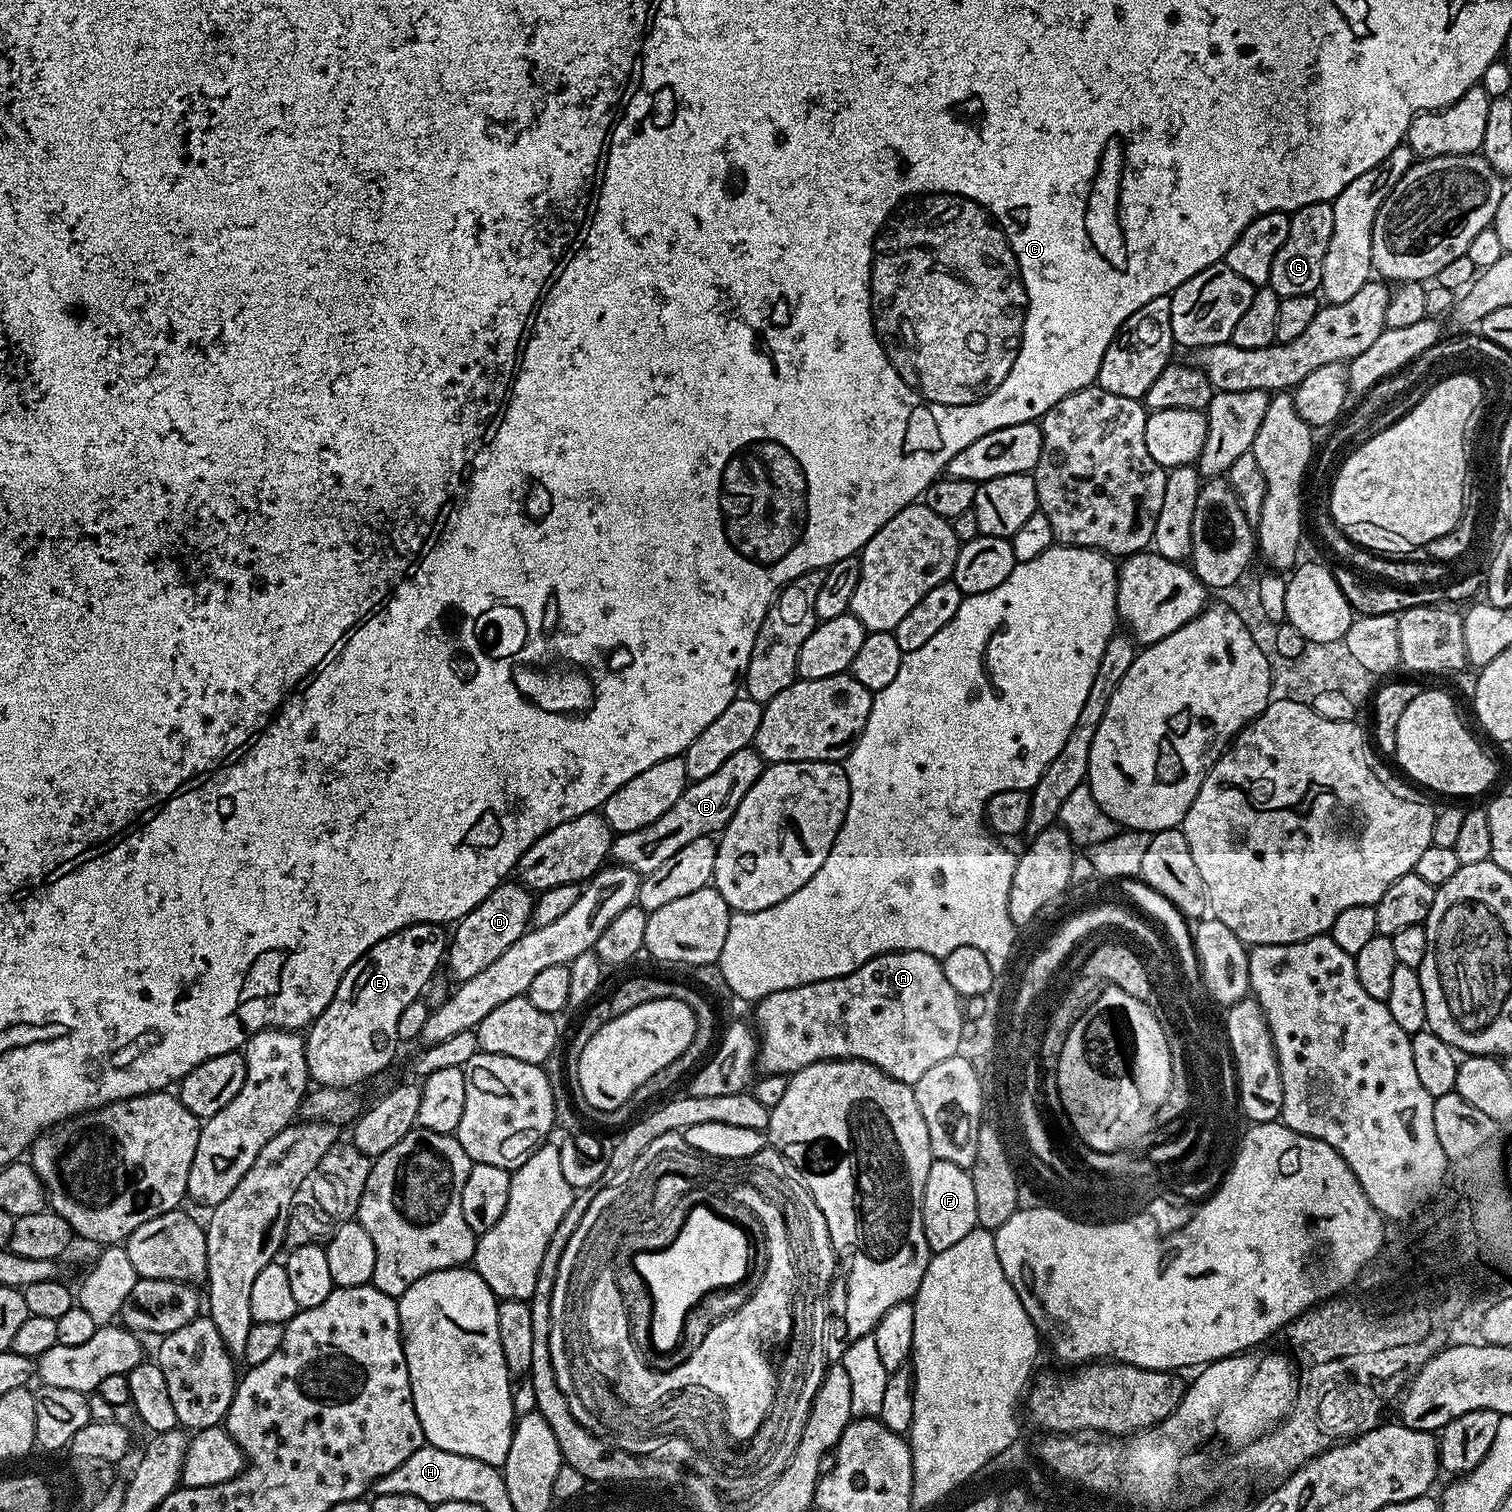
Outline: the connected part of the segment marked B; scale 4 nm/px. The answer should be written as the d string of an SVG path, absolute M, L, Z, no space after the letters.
M749 746L738 750L738 754L730 754L730 758L726 758L726 762L714 770L714 774L691 781L678 802L674 802L674 806L670 806L670 810L666 810L666 814L662 814L662 818L655 820L649 828L619 833L612 841L611 859L623 868L647 874L658 870L666 858L678 854L678 850L694 842L694 838L715 837L723 832L734 810L738 810L738 802L746 798L746 790L758 782L765 767L766 762L755 747Z

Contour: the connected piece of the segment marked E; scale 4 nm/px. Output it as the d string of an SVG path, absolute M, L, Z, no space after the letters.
M415 924L382 938L382 942L370 946L370 950L366 950L366 954L362 954L362 958L358 958L358 962L354 962L350 970L346 970L342 982L338 982L334 998L330 998L330 1006L322 1010L320 1017L306 1032L304 1049L308 1074L317 1085L349 1090L348 1088L386 1071L391 1066L398 1048L398 1020L406 1006L421 999L420 991L431 982L436 967L439 964L441 967L449 943L449 933L441 925Z

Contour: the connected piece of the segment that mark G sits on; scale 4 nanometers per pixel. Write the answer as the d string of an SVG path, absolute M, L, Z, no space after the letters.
M1329 201L1314 202L1296 209L1289 215L1290 234L1274 254L1270 266L1267 287L1280 298L1285 296L1310 296L1322 282L1322 262L1326 262L1326 250L1330 247L1330 234L1334 234L1334 210Z

